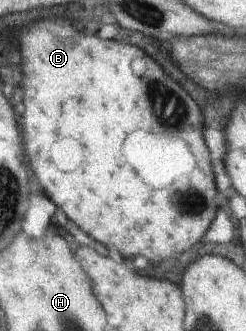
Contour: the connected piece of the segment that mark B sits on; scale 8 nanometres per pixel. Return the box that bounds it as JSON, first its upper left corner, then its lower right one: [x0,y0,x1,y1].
[18,19,222,261]

